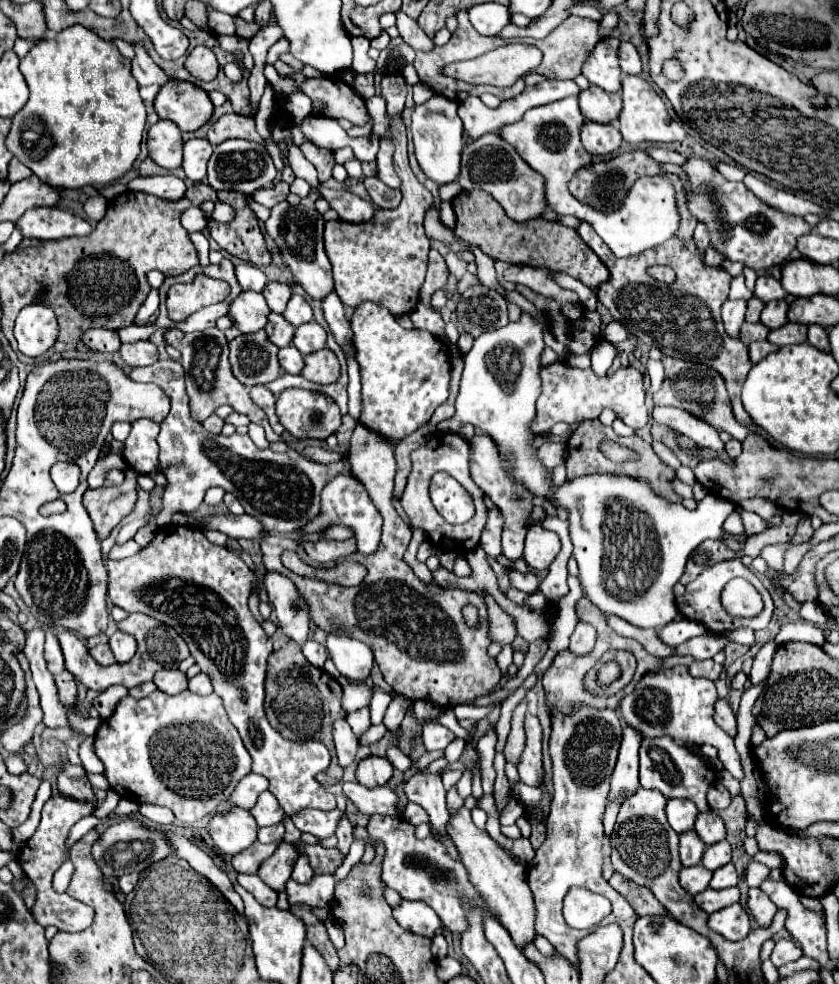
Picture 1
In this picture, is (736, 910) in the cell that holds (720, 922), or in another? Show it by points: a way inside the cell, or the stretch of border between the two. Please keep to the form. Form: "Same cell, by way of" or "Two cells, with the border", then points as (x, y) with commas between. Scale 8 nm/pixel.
Same cell, by way of (728, 917)

